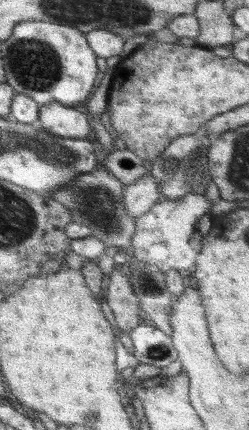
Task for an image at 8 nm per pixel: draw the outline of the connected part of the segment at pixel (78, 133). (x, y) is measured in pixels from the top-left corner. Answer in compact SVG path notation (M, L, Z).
M59 102L40 105L37 122L41 128L62 137L86 138L92 132L91 120L85 113Z

